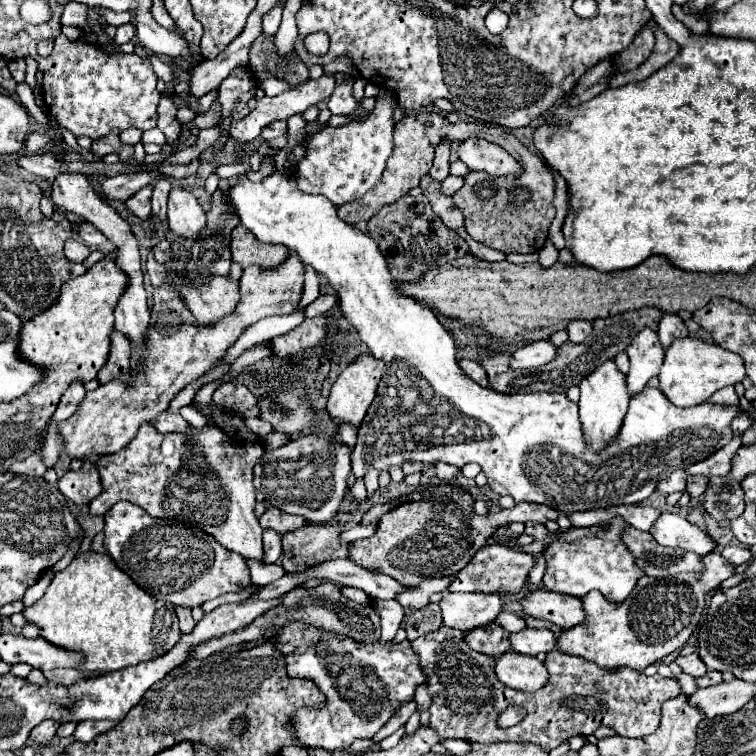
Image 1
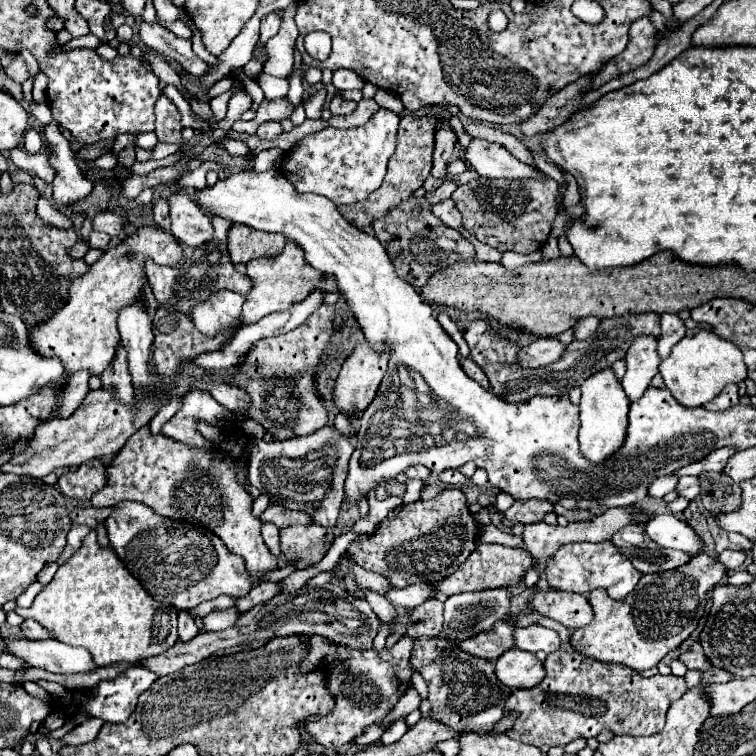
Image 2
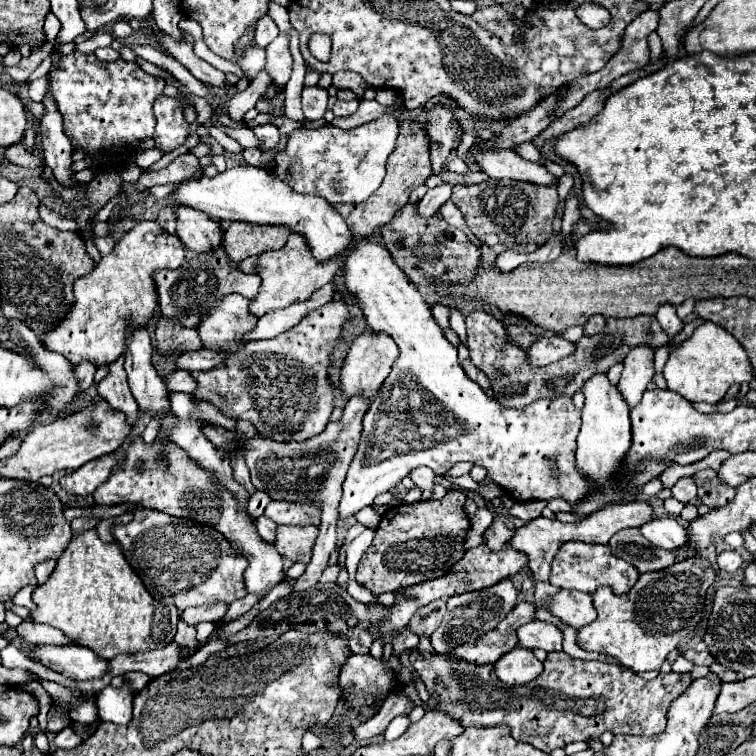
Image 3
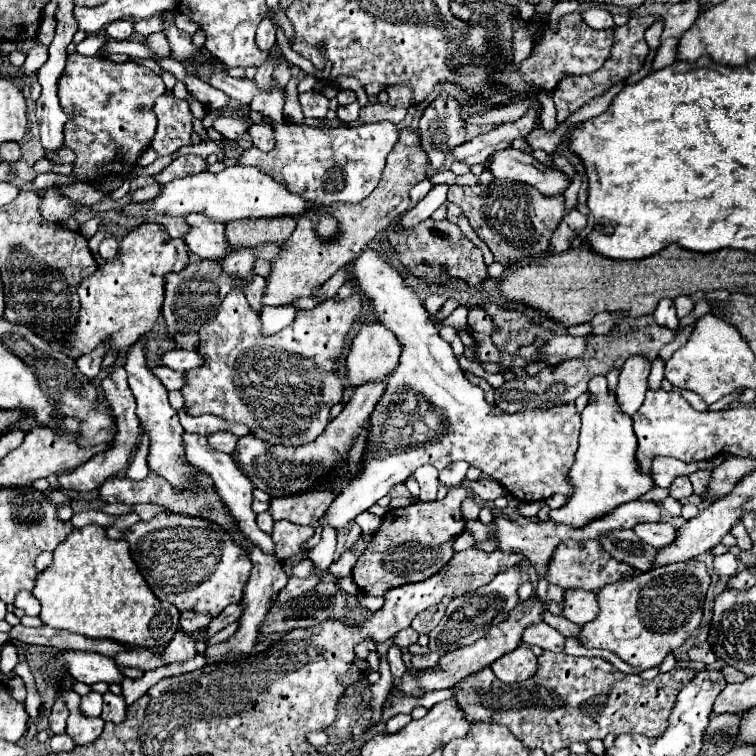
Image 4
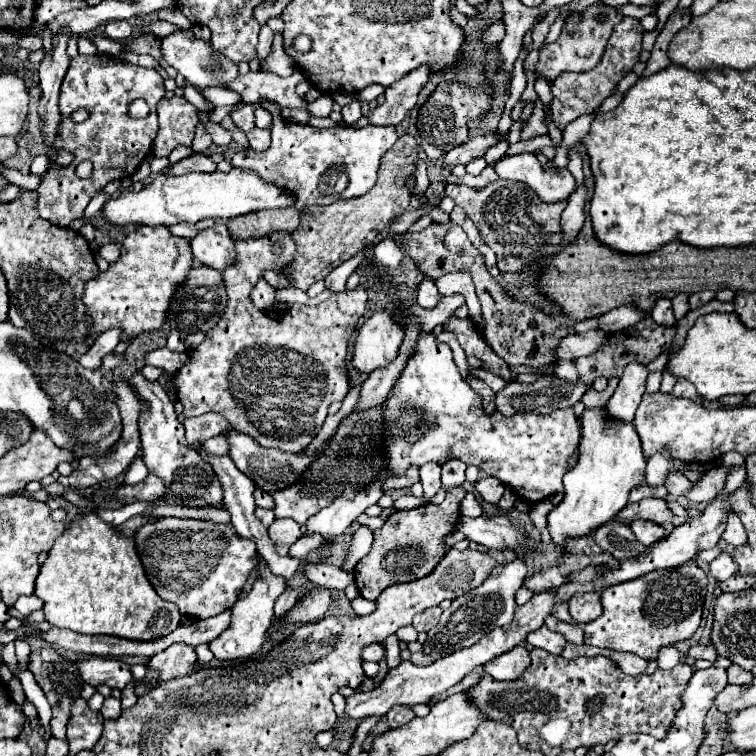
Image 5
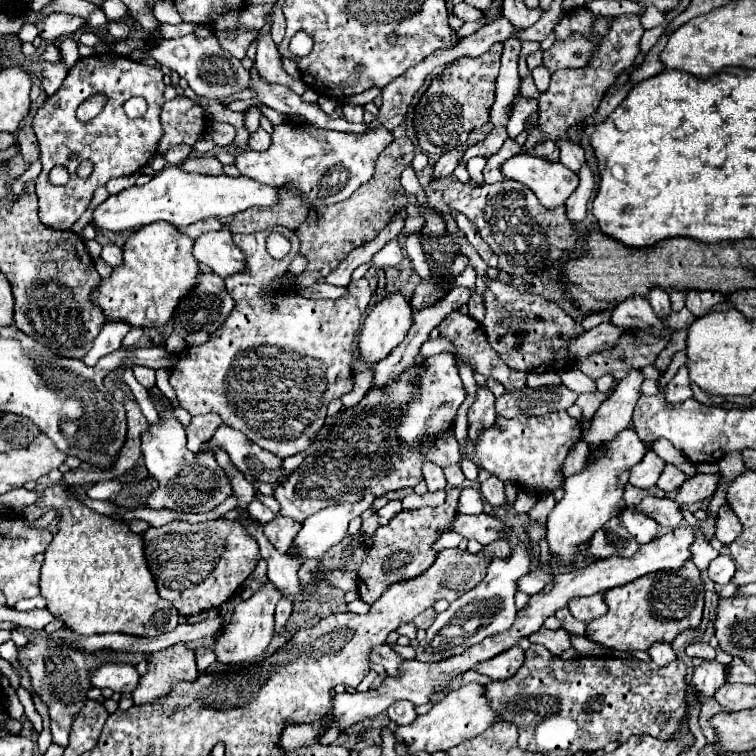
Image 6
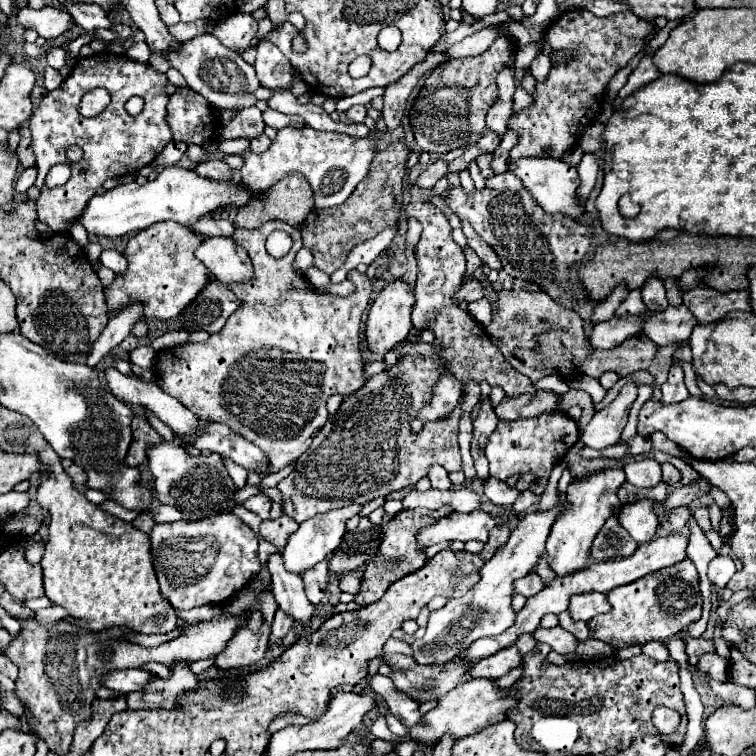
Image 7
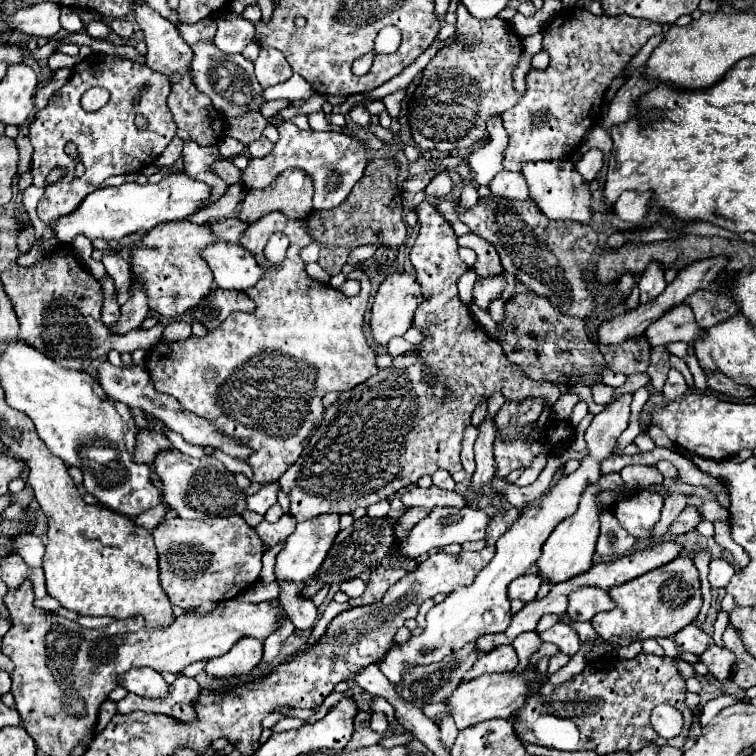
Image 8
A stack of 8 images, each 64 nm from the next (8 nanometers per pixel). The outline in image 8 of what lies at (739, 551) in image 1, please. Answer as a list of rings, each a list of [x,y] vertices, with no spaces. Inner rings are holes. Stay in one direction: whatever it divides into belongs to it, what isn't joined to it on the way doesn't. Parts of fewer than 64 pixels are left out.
[[[716,558],[710,562],[708,580],[710,580],[712,588],[726,588],[726,584],[734,576],[734,572],[736,572],[736,568],[732,566],[732,562],[728,558]]]

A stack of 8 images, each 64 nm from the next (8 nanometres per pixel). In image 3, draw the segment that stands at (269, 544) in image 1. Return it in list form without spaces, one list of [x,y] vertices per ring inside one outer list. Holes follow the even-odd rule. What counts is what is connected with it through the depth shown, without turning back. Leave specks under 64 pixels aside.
[[[260,516],[260,518],[256,520],[256,526],[258,526],[260,536],[262,536],[268,544],[274,544],[274,542],[276,542],[276,524],[274,524],[270,518]]]

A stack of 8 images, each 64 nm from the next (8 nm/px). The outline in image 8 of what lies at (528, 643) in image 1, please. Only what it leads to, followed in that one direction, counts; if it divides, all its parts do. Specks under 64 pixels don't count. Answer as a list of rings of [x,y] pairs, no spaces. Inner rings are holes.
[[[558,622],[556,626],[544,630],[538,634],[542,642],[550,642],[550,644],[556,644],[556,648],[562,652],[562,654],[568,654],[568,656],[574,656],[578,650],[580,650],[580,638],[578,634],[568,626],[568,624],[562,624]]]

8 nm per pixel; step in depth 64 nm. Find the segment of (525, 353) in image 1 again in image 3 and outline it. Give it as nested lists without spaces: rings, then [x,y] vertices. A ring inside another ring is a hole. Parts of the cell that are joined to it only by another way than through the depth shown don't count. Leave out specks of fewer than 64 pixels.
[[[544,336],[538,338],[536,344],[532,344],[532,348],[528,348],[526,356],[528,356],[528,364],[532,366],[548,366],[552,362],[562,360],[564,356],[572,354],[576,350],[576,344],[564,340],[562,336]]]

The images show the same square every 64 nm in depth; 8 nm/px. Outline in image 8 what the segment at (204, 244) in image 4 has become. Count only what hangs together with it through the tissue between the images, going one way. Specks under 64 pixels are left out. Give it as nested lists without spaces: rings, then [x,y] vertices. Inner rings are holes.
[[[226,240],[208,244],[200,256],[210,266],[216,284],[226,290],[252,288],[264,274],[264,270],[256,264],[254,256],[246,248]]]

